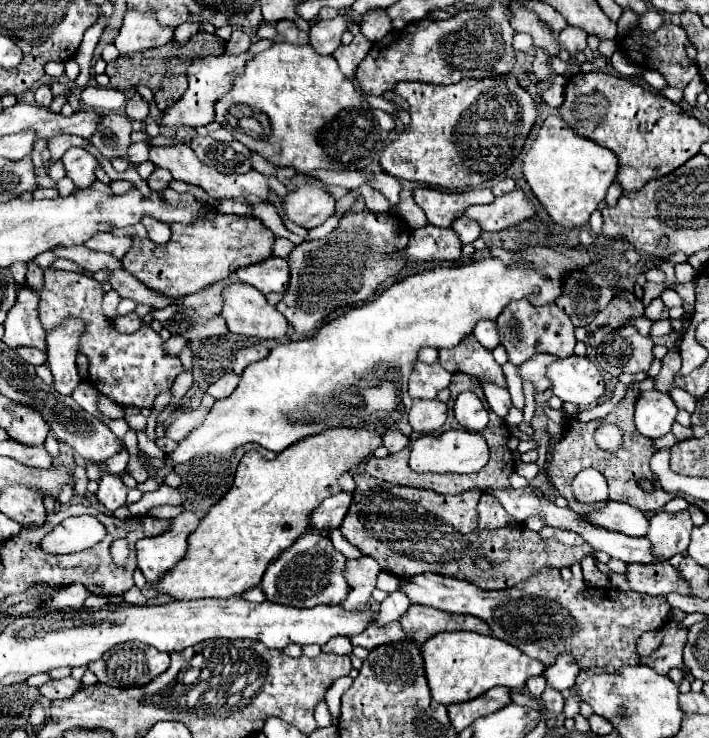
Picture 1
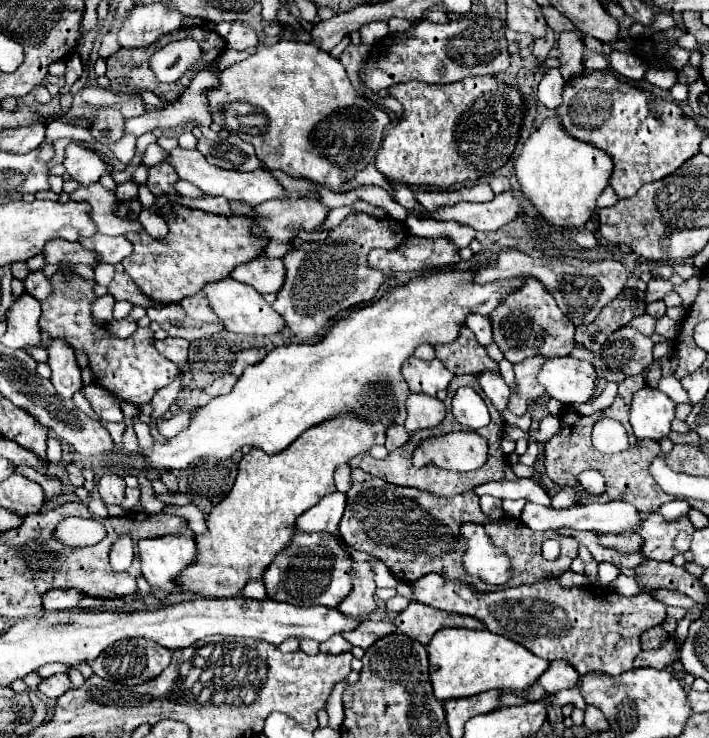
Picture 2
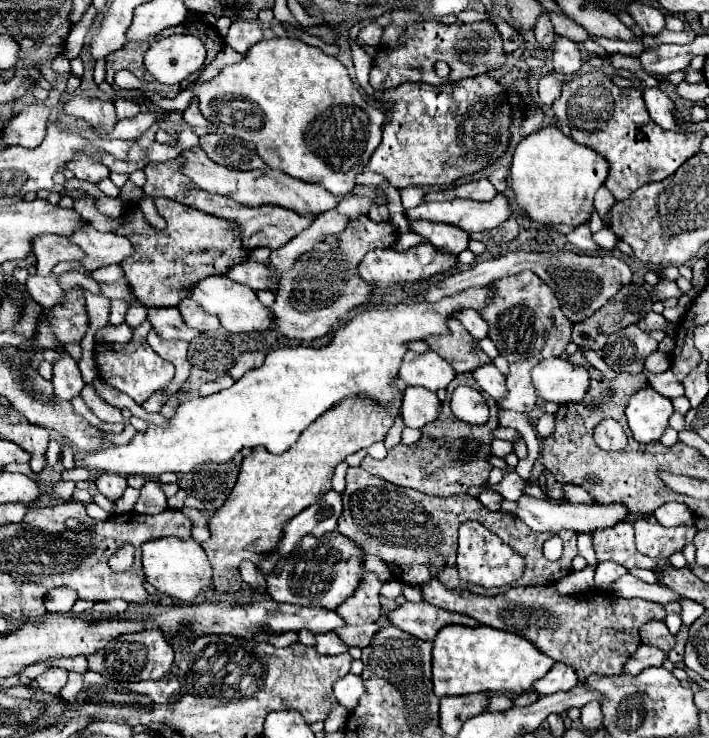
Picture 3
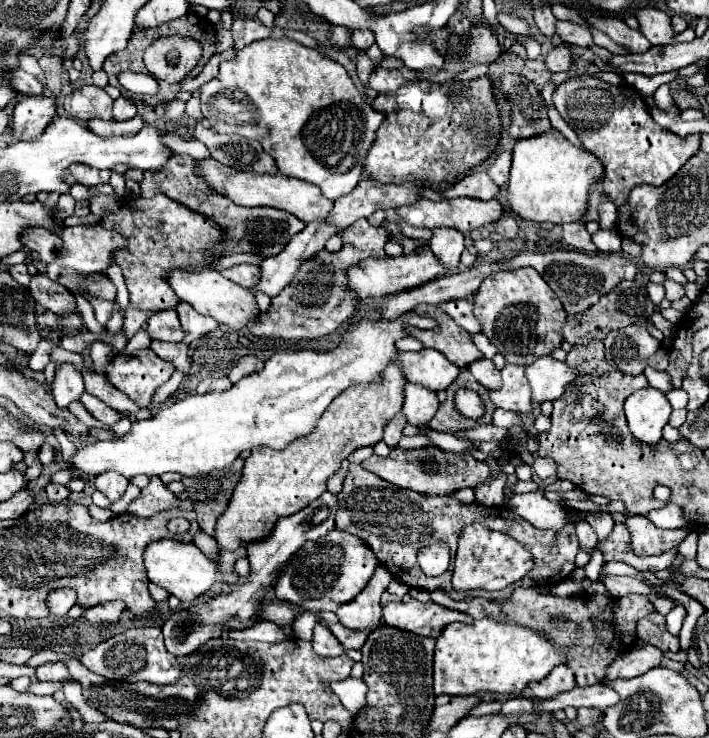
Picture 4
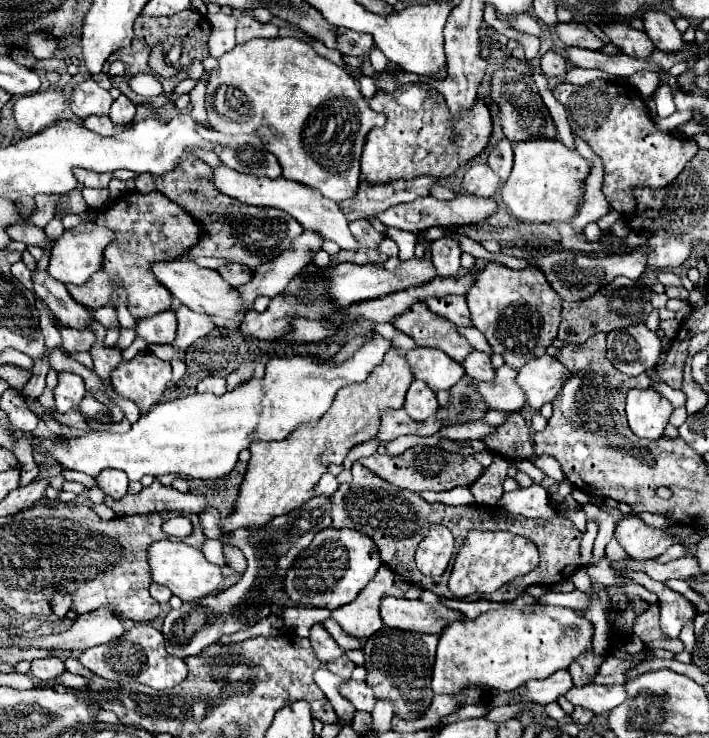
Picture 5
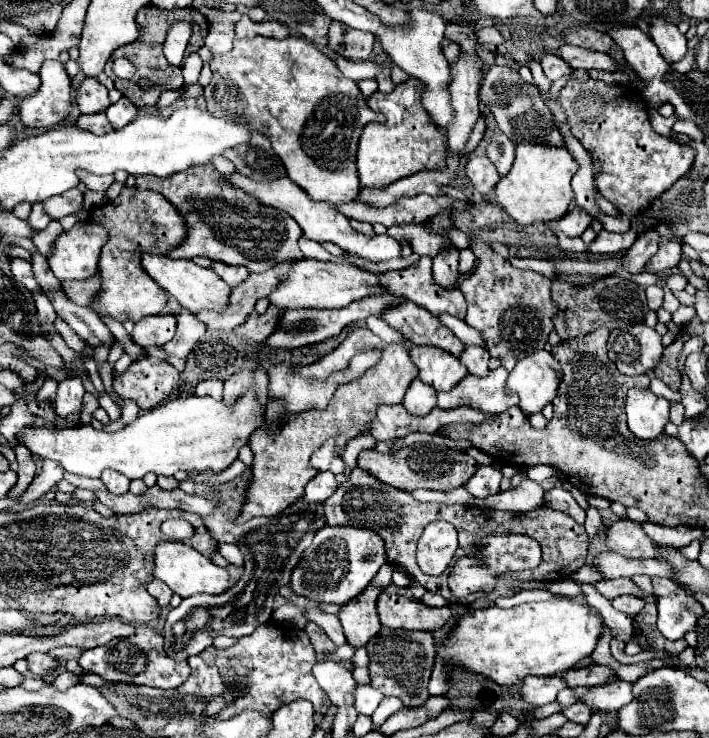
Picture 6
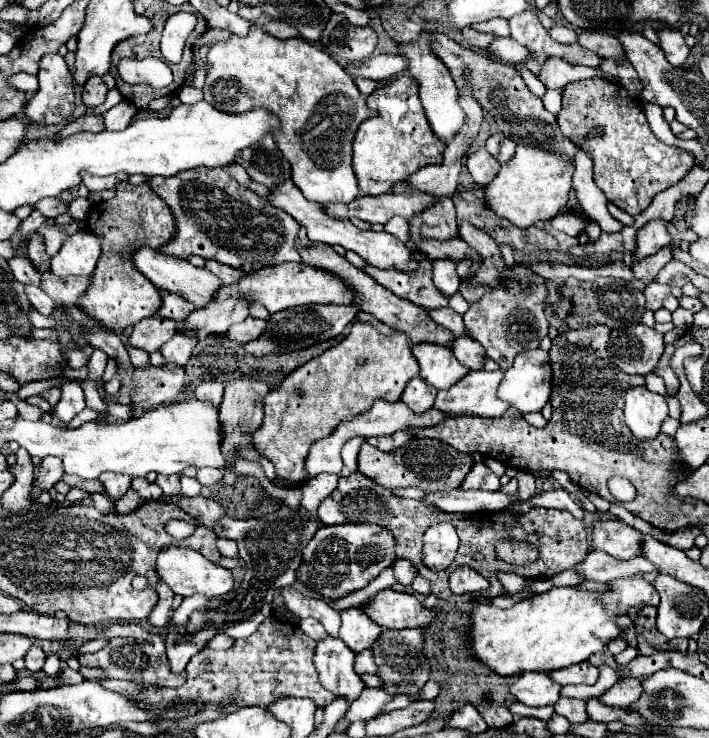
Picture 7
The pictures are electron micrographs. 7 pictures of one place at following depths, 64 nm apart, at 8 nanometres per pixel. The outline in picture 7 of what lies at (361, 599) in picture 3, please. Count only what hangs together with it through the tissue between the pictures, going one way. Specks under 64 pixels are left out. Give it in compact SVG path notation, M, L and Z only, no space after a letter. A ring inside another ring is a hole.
M364 604L358 608L342 610L340 616L340 640L344 640L348 648L352 648L354 652L362 652L374 644L376 636L380 634L380 626L364 612Z

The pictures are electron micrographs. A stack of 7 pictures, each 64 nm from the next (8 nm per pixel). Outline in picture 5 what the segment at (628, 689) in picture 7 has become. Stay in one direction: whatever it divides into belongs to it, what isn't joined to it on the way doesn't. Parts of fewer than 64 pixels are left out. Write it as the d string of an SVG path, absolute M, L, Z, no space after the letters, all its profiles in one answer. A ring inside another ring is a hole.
M588 684L584 688L570 688L566 692L566 700L574 706L588 708L596 714L608 714L612 708L626 700L626 692L622 684L602 686L602 684Z

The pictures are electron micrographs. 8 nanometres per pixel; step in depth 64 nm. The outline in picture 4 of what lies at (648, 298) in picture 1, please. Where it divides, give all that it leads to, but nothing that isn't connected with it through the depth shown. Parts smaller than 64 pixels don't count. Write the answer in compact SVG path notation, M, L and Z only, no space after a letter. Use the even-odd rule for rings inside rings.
M666 280L666 282L664 282L664 288L666 288L666 298L668 298L670 302L680 300L680 298L684 296L684 288L682 288L680 284L672 282L672 280Z

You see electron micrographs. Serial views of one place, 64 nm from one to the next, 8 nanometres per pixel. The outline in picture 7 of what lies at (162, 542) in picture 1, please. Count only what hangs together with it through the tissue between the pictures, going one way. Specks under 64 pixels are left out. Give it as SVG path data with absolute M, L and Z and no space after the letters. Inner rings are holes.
M184 546L162 548L158 554L158 560L156 560L156 572L158 572L160 580L164 580L170 586L170 590L180 596L192 596L196 592L202 592L206 596L222 596L234 588L234 578L232 578L230 570L226 570L218 564L212 564L200 552L196 552L192 548L184 548Z

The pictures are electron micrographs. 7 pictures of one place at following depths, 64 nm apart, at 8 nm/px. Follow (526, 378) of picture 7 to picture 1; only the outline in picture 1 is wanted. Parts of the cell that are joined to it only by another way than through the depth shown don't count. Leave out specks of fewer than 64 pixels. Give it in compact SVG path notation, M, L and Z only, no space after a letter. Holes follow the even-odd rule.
M568 356L548 368L548 378L564 402L592 406L606 396L606 384L600 368L588 356Z

